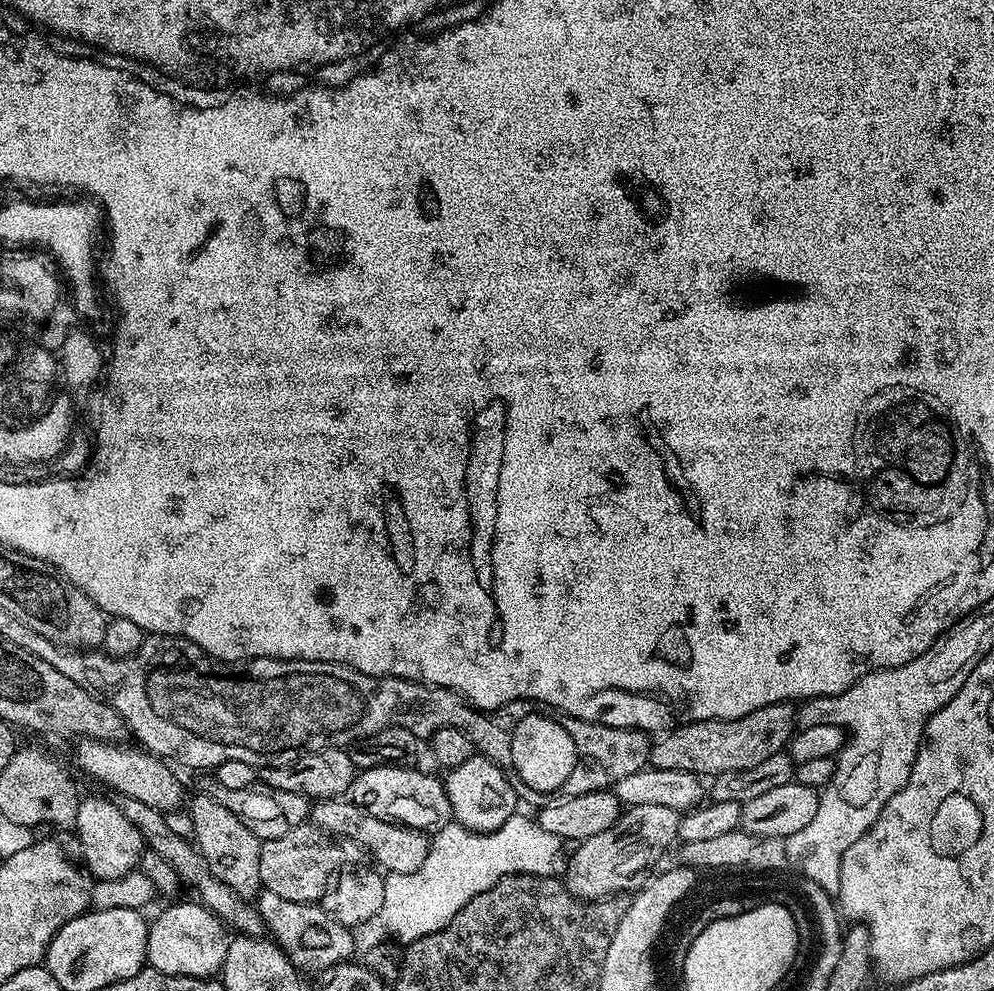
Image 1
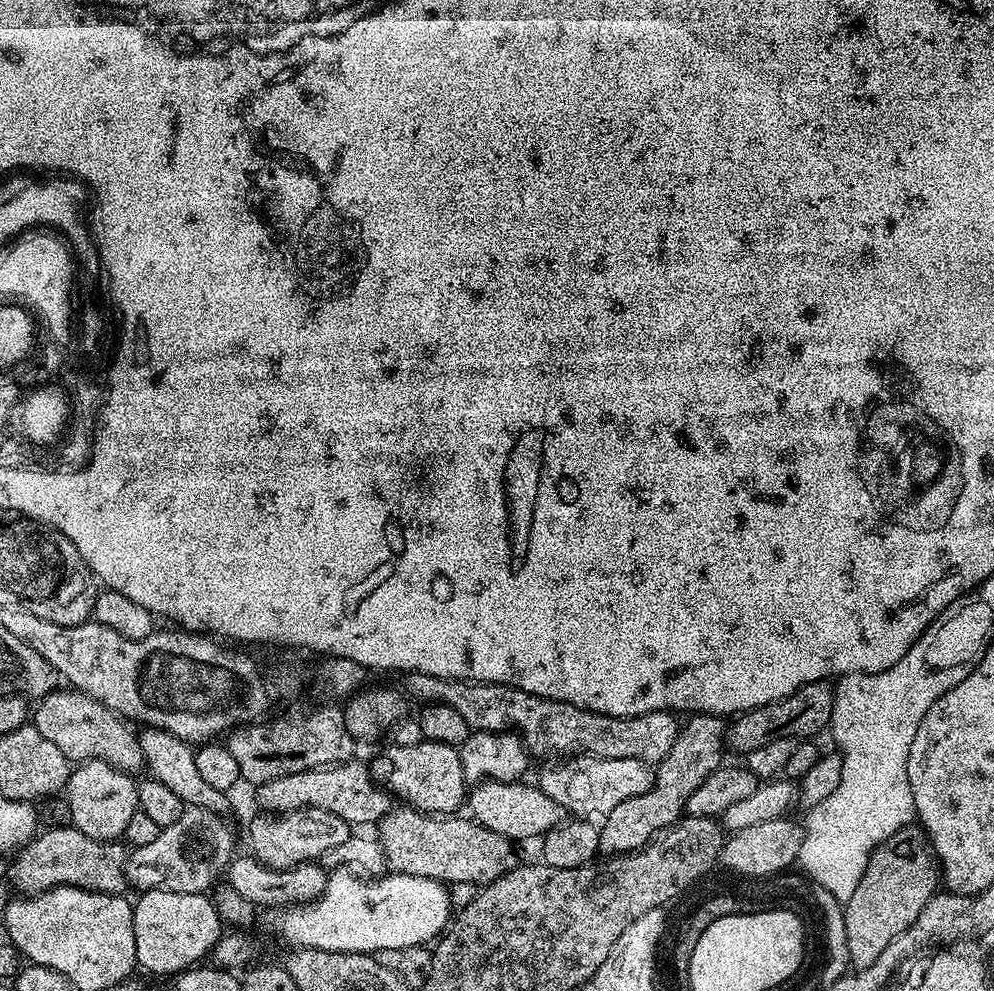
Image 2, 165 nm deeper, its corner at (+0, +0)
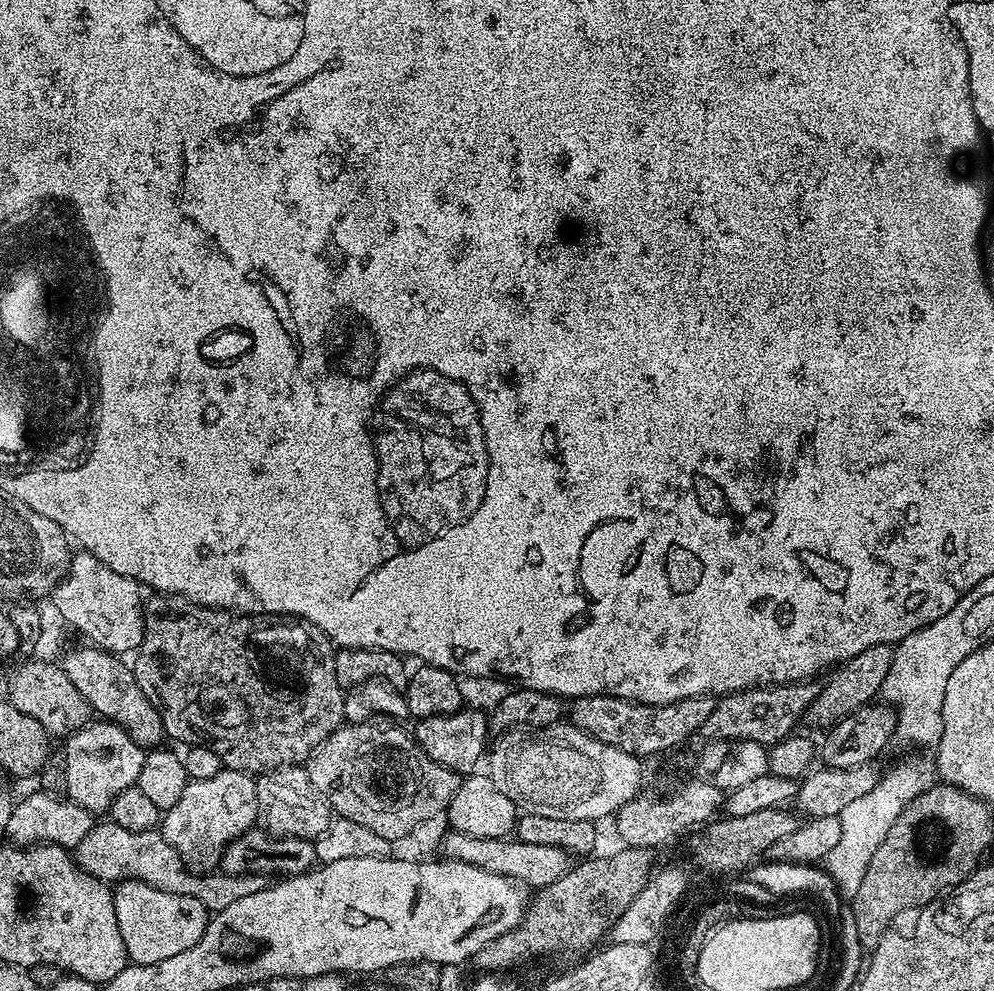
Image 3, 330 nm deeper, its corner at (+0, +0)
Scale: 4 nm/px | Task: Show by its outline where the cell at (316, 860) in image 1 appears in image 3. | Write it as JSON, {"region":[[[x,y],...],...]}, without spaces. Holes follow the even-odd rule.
{"region":[[[299,764],[259,773],[255,777],[258,794],[257,821],[271,835],[297,836],[315,842],[332,824],[334,813],[327,798],[310,782],[307,767]]]}

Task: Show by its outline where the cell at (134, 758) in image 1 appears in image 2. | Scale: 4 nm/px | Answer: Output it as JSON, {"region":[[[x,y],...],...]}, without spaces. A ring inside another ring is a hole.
{"region":[[[64,691],[68,692],[51,692],[35,705],[30,720],[38,734],[54,742],[54,746],[58,746],[58,750],[62,750],[62,754],[70,762],[101,760],[120,772],[136,774],[136,771],[141,771],[144,756],[140,753],[137,737],[134,732],[132,736],[131,730],[128,729],[131,727],[116,713],[102,706],[102,702],[90,698],[85,692]]]}

